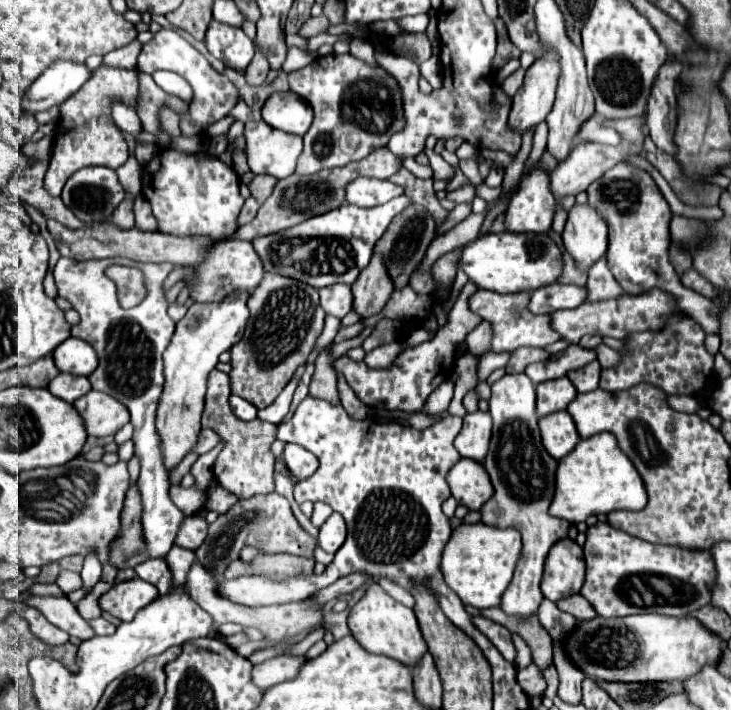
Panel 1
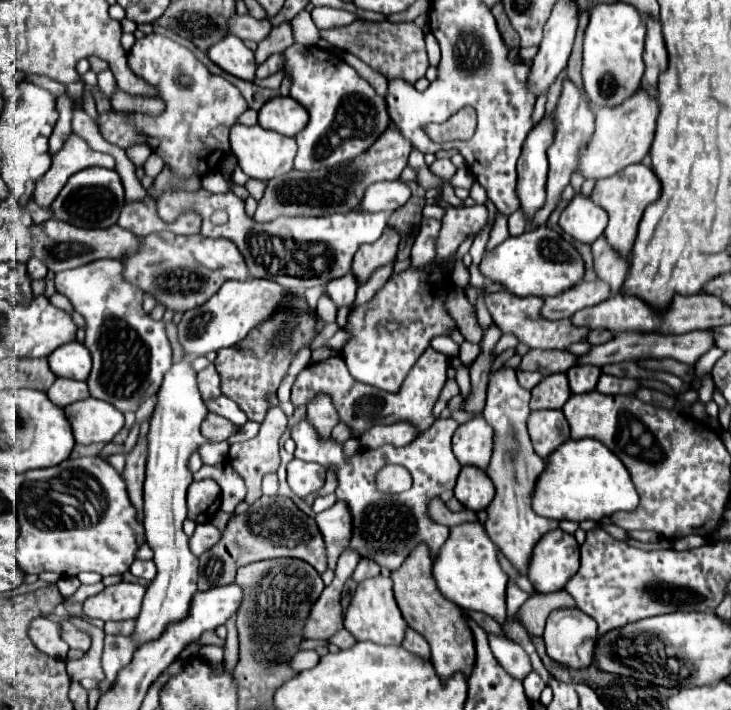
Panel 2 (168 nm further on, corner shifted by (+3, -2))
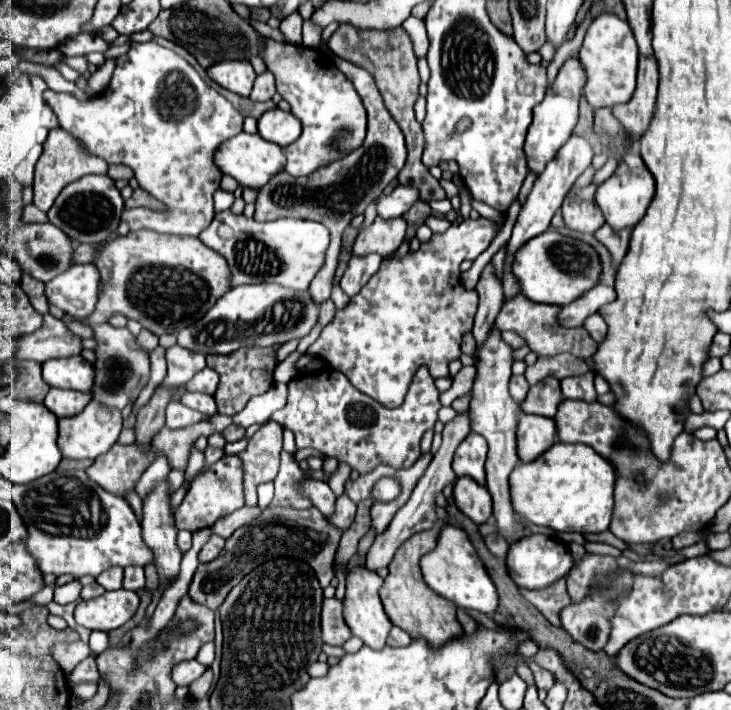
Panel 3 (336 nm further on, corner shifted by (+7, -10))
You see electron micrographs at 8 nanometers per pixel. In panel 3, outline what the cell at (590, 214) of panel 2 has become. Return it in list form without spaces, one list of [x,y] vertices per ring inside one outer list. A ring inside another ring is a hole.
[[[590,184],[586,188],[570,190],[566,194],[562,204],[562,216],[564,216],[564,224],[570,230],[576,230],[582,234],[594,234],[604,224],[604,216],[598,204],[594,202],[594,192],[596,192],[596,186]]]

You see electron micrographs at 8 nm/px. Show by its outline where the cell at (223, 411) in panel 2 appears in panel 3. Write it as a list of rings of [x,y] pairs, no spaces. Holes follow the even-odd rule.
[[[184,392],[180,402],[184,406],[192,408],[192,410],[202,412],[202,414],[208,414],[208,416],[216,414],[216,402],[214,402],[212,396],[206,396],[206,394],[200,394],[200,392]]]

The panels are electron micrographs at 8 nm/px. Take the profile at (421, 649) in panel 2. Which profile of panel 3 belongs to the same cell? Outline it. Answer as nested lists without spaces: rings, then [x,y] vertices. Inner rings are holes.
[[[392,628],[392,632],[390,632],[390,636],[388,636],[388,646],[408,646],[412,642],[412,638],[406,634],[406,632],[402,632],[400,628]]]

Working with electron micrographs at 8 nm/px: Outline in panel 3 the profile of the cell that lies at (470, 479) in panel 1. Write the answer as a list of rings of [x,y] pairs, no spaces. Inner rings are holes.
[[[462,476],[454,484],[454,504],[476,524],[484,524],[492,516],[490,492],[470,476]]]

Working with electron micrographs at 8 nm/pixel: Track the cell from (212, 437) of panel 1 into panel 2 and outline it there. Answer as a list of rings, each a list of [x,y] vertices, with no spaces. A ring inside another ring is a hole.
[[[208,414],[206,420],[202,422],[202,434],[212,440],[212,442],[222,442],[228,440],[232,434],[236,434],[240,428],[230,424],[230,420],[226,420],[224,416],[218,414]]]

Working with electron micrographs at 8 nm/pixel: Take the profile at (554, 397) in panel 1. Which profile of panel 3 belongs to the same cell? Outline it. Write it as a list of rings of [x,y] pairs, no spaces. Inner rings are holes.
[[[548,376],[546,380],[542,380],[540,384],[530,388],[526,400],[520,406],[526,414],[540,414],[540,416],[554,418],[562,400],[564,400],[564,396],[560,392],[560,382],[552,376]]]

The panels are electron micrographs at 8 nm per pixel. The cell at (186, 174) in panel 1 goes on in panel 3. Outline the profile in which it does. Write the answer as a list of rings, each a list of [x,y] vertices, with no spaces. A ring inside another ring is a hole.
[[[232,210],[216,212],[210,228],[200,234],[200,240],[222,254],[232,270],[232,286],[272,282],[292,290],[308,290],[310,282],[324,266],[330,246],[330,232],[324,224],[312,220],[278,218],[274,222],[256,222]]]

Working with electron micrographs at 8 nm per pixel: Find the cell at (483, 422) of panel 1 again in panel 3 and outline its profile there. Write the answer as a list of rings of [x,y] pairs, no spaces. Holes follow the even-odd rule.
[[[470,432],[470,436],[466,436],[466,440],[462,440],[462,444],[456,448],[452,470],[456,472],[456,476],[470,476],[484,486],[486,454],[488,454],[486,440],[482,440],[482,436],[478,436],[476,432]]]

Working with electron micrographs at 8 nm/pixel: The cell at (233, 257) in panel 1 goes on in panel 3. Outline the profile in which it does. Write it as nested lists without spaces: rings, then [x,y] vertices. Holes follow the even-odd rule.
[[[150,230],[128,232],[126,236],[118,236],[100,248],[96,266],[104,282],[104,292],[100,294],[94,316],[90,320],[106,322],[110,314],[120,312],[126,318],[136,318],[156,336],[178,334],[180,328],[194,322],[196,318],[202,318],[212,308],[212,304],[232,288],[232,272],[228,268],[228,262],[194,236],[172,236]]]

